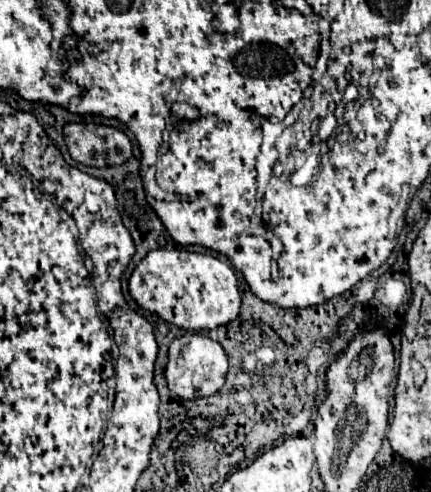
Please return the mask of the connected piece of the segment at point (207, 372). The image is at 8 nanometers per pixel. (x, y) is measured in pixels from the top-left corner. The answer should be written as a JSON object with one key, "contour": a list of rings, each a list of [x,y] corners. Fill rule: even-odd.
{"contour":[[[186,333],[176,337],[168,349],[168,367],[166,367],[166,381],[168,389],[182,397],[182,399],[198,399],[210,397],[224,385],[228,373],[228,359],[218,341],[212,341],[208,335],[200,333]]]}

